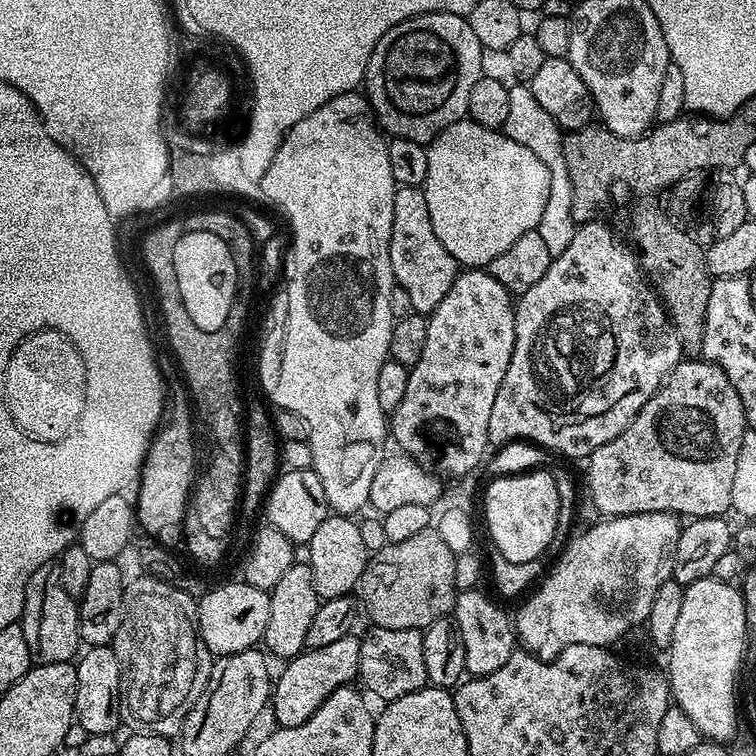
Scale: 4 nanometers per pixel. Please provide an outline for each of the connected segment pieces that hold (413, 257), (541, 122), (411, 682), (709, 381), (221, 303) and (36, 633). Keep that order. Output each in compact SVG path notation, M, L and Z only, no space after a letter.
M397 187L394 194L394 218L390 230L390 266L395 287L406 290L406 298L410 298L413 313L430 314L450 294L450 286L454 286L458 275L455 258L438 242L438 234L434 234L434 226L430 226L430 209L426 206L423 187Z
M517 82L508 89L509 105L505 124L502 127L504 135L514 138L521 146L526 146L550 170L550 198L546 198L546 210L542 210L542 218L538 222L536 231L542 234L545 245L550 254L557 256L570 246L577 230L577 222L572 213L572 187L570 186L570 174L566 166L566 154L564 153L565 133L556 125L554 118L542 110L542 105L534 98L531 87L527 83Z
M375 626L369 629L360 641L361 653L358 654L357 668L358 680L364 683L365 693L373 692L380 702L387 702L414 694L429 683L423 649L424 633L421 629L390 630Z
M703 358L681 359L650 402L638 410L630 426L618 438L598 446L598 450L586 457L592 504L604 518L639 512L671 512L681 518L724 516L732 508L734 470L738 467L738 450L742 450L742 438L747 431L742 398L738 398L738 390L730 386L730 378L722 374L720 367Z
M181 231L173 248L174 274L184 309L194 324L207 329L216 328L224 320L231 296L238 292L241 283L227 242L215 234Z
M55 563L42 564L38 570L34 570L26 586L22 627L26 634L26 646L30 646L30 654L36 664L72 662L77 659L82 648L78 600L77 597L66 594L60 569Z

